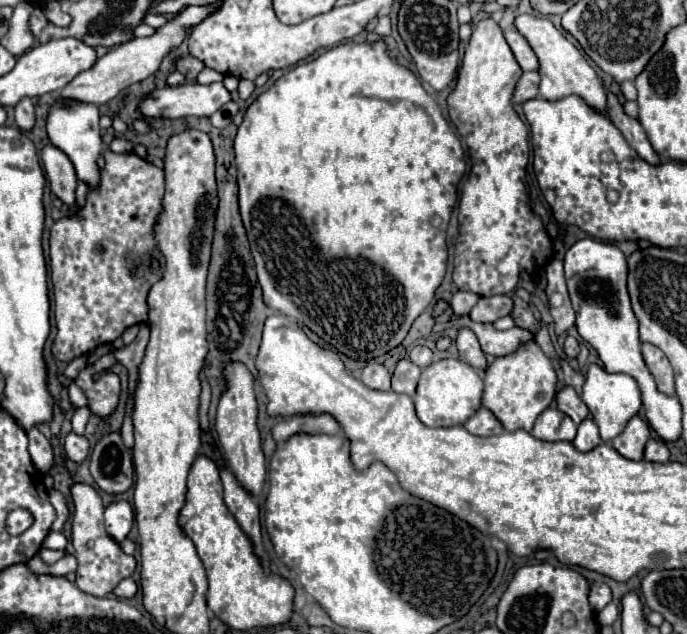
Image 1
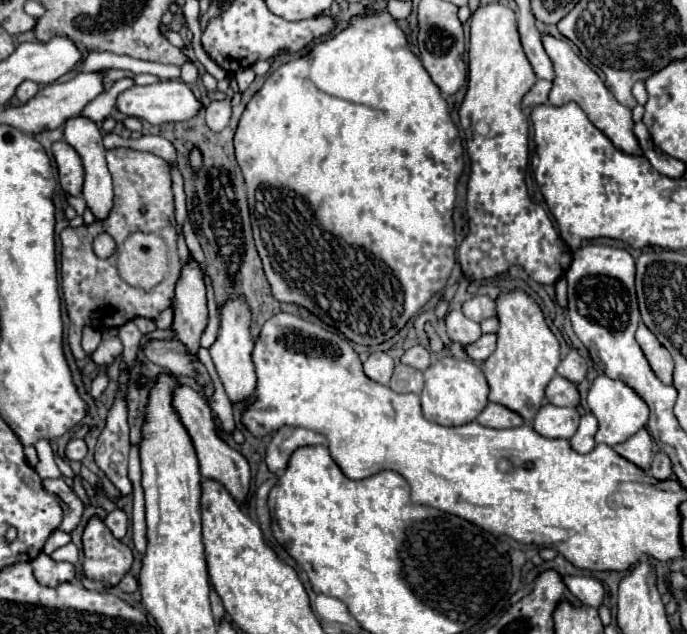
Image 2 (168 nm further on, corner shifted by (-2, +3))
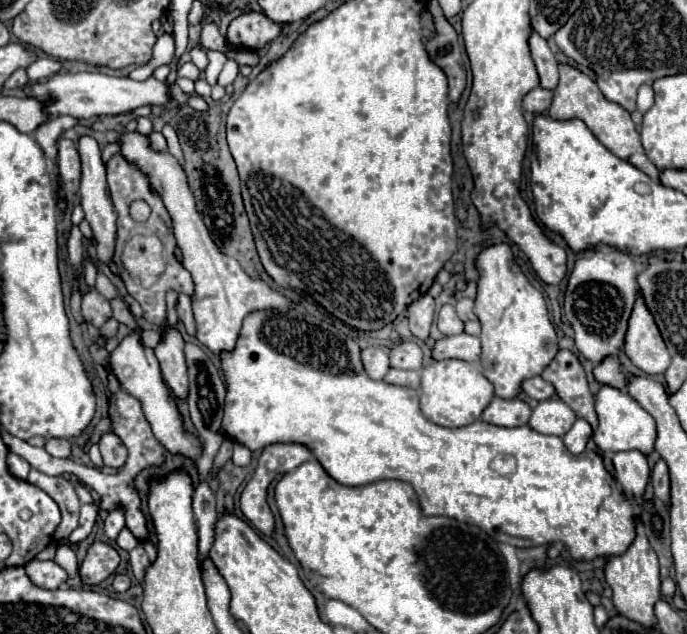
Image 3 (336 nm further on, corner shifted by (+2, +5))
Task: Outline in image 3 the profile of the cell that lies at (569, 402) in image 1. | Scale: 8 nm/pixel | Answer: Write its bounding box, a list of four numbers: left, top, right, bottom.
[522,377,554,401]

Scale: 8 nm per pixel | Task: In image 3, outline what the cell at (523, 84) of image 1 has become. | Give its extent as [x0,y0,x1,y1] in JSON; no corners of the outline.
[524,87,552,115]

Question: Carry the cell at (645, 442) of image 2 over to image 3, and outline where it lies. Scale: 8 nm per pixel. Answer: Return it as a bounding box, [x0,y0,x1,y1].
[612,451,650,499]

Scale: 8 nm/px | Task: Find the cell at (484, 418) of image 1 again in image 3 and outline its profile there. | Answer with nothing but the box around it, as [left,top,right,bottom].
[482,397,530,427]

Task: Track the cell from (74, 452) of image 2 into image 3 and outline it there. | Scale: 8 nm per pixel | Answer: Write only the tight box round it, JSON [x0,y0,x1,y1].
[44,439,72,459]

